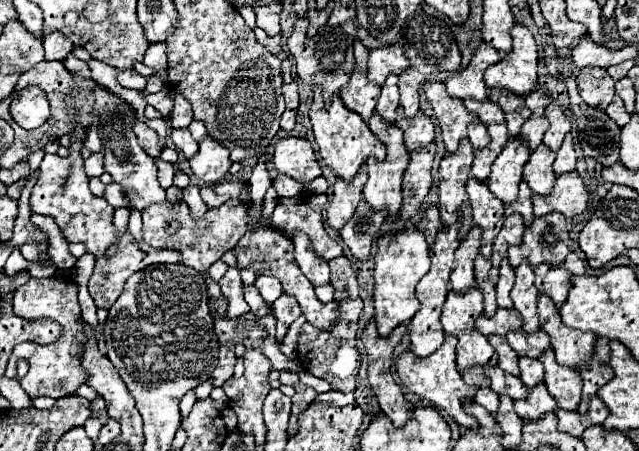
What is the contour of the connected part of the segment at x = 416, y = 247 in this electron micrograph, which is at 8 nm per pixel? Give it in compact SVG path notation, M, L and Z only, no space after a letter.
M415 226L399 232L389 232L379 238L379 250L375 254L375 320L377 330L387 338L395 326L407 322L419 310L419 300L415 296L417 282L427 274L431 266L429 246L423 238L423 232Z

